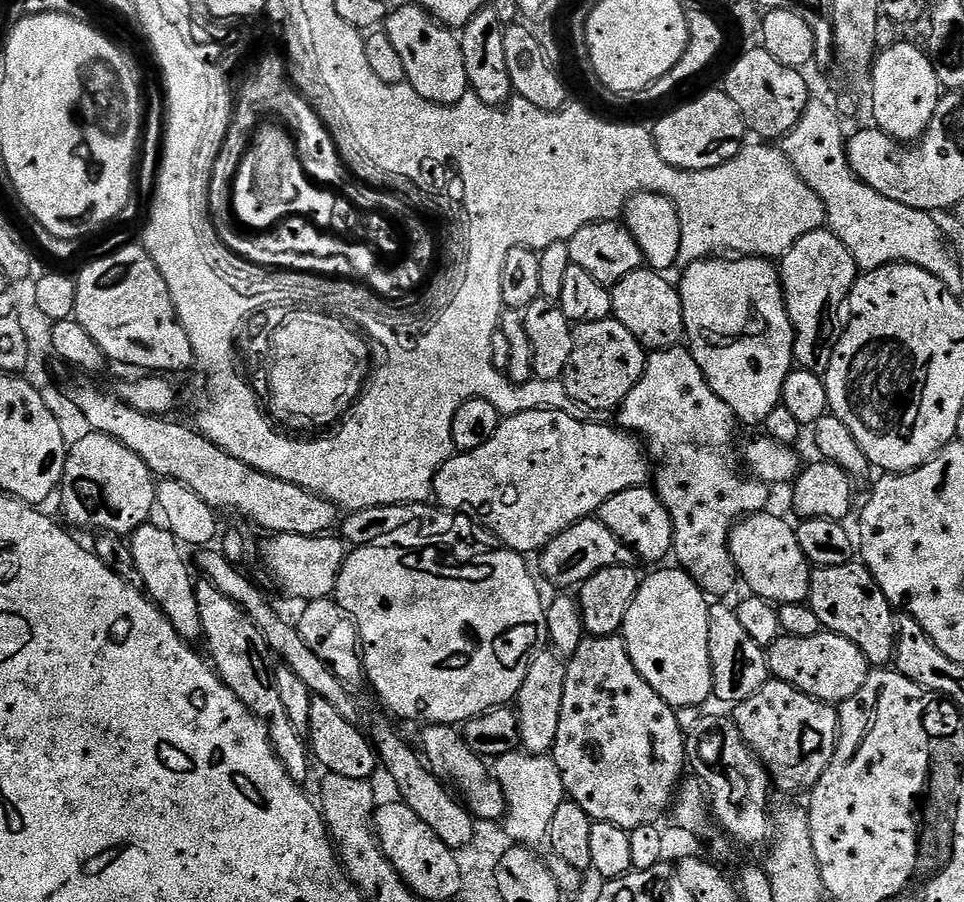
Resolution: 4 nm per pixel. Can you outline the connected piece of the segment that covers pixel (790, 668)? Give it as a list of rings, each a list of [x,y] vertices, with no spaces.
[[[821,630],[810,638],[781,635],[766,649],[768,654],[768,671],[773,677],[798,690],[807,696],[812,696],[823,704],[839,706],[845,704],[858,690],[864,688],[864,683],[870,671],[868,660],[844,636],[839,636],[827,630]]]

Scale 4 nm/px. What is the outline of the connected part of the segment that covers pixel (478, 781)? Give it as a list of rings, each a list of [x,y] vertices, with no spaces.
[[[429,724],[423,729],[425,732],[420,736],[420,744],[418,743],[419,751],[422,753],[423,759],[428,765],[428,769],[436,776],[440,777],[445,782],[451,782],[453,779],[455,784],[460,786],[462,790],[462,800],[465,807],[473,815],[473,817],[480,822],[489,824],[501,821],[504,814],[507,812],[505,806],[505,794],[503,785],[496,782],[489,774],[485,764],[487,764],[483,757],[480,757],[464,742],[463,735],[450,724]]]

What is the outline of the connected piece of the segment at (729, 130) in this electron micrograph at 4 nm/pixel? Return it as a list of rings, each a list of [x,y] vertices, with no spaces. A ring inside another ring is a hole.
[[[704,92],[697,100],[684,104],[664,116],[651,129],[652,139],[656,141],[658,154],[670,166],[682,170],[710,170],[714,166],[722,166],[734,154],[738,154],[746,140],[744,115],[734,106],[727,92]]]

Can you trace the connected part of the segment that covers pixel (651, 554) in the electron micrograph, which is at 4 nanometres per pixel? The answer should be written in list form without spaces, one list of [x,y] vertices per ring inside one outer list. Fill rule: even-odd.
[[[641,486],[622,490],[614,494],[600,508],[598,519],[604,523],[606,530],[614,534],[631,550],[641,561],[656,566],[673,555],[674,549],[672,539],[674,538],[674,526],[672,525],[672,515],[666,510],[666,506],[660,501],[651,487]],[[660,560],[660,561],[659,561]]]

